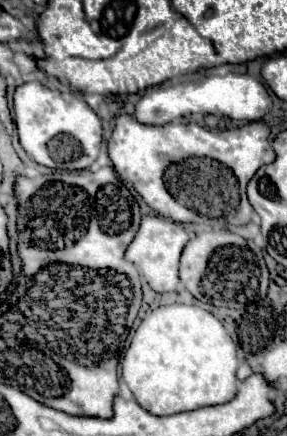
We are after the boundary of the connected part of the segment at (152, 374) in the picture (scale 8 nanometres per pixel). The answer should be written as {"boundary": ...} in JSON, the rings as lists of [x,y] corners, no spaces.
{"boundary":[[[185,304],[155,308],[135,330],[121,374],[135,400],[155,416],[225,404],[237,394],[237,350],[223,324],[207,310]]]}

